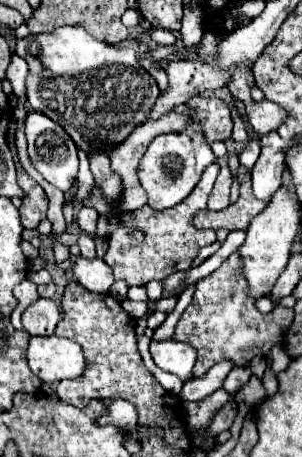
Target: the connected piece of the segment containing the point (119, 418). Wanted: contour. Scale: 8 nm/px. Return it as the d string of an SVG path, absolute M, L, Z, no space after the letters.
M115 400L113 404L111 404L111 410L109 410L109 414L105 414L105 416L101 416L99 418L99 424L115 424L115 426L119 426L119 428L123 428L125 432L129 432L129 434L135 434L135 430L137 430L137 408L133 408L131 406L131 402L125 402L125 400Z

